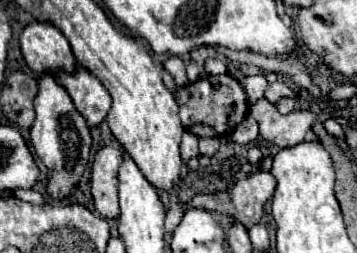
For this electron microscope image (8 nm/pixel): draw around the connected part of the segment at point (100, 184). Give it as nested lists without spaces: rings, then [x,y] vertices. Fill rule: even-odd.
[[[106,145],[96,153],[92,163],[90,182],[94,207],[106,219],[114,219],[120,215],[118,167],[122,163],[122,155],[122,147]]]

